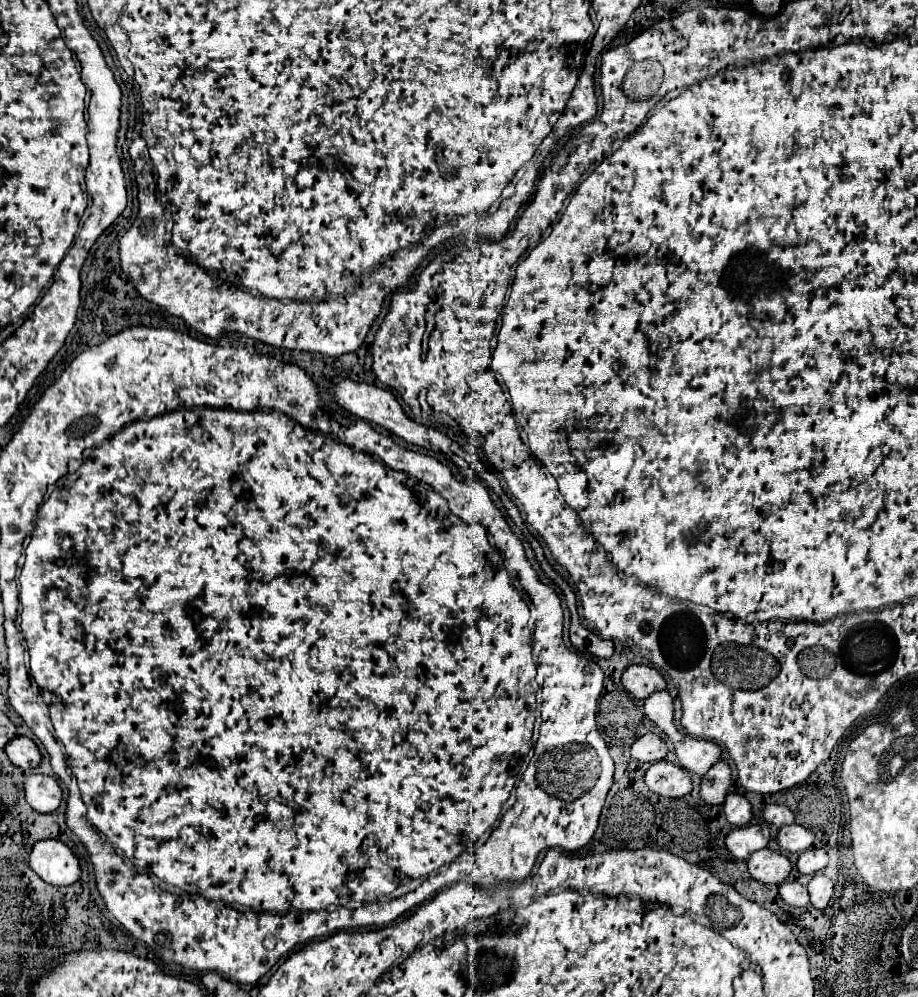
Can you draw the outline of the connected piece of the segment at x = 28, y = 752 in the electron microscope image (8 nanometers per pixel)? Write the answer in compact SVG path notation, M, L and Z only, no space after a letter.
M14 737L6 747L4 747L8 759L12 759L14 765L18 765L20 769L28 771L28 769L34 769L38 767L40 763L40 751L36 747L36 743L28 737Z

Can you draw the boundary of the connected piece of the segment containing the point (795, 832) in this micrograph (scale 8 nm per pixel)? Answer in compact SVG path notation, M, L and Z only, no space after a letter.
M792 823L792 825L786 825L778 831L776 841L778 841L780 849L784 849L784 851L802 853L814 845L814 835L808 829L804 829L802 825Z

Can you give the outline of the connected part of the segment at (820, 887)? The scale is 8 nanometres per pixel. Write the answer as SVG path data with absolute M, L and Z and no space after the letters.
M814 875L814 879L808 883L808 893L810 893L810 903L816 909L824 909L834 893L834 883L826 875Z

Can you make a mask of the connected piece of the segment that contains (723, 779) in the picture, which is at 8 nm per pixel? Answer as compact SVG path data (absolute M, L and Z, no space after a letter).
M718 761L700 781L700 799L706 801L708 805L720 805L724 803L728 787L730 787L730 767L724 761Z

